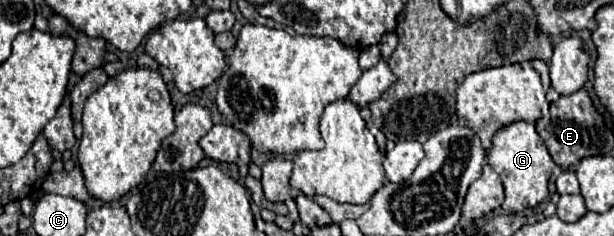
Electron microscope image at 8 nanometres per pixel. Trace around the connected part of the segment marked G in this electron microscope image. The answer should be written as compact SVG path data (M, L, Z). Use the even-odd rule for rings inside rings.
M517 121L501 131L495 133L493 137L493 147L487 153L487 163L499 173L503 187L505 187L505 201L503 209L505 211L523 211L527 207L539 205L547 195L549 195L549 177L553 175L555 163L543 145L541 137L535 131L533 123Z

